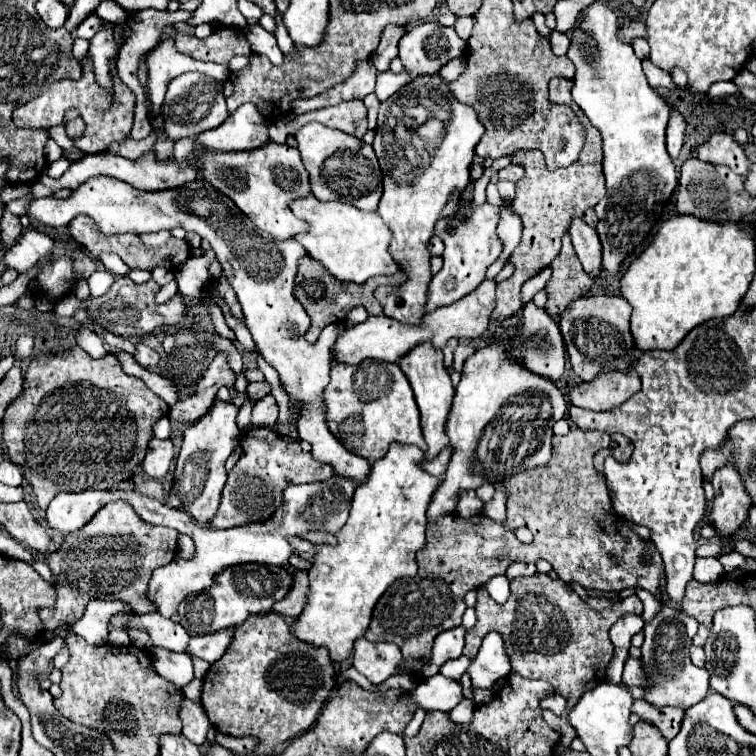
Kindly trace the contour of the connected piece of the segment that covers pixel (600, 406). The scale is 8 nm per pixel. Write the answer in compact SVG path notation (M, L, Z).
M635 368L627 372L603 372L591 382L581 382L569 390L573 406L587 410L611 410L627 402L641 388L639 374Z

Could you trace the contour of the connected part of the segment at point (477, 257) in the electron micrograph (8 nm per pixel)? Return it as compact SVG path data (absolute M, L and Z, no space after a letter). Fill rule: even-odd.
M461 200L459 202L459 214L455 218L445 218L437 222L435 234L443 236L445 242L445 252L443 252L443 268L433 276L431 286L429 286L429 302L427 302L427 310L435 310L441 306L449 306L457 300L461 300L463 296L467 296L469 292L473 292L483 280L485 280L485 272L487 268L499 258L501 254L501 242L495 234L499 222L499 208L491 206L491 204L483 204L481 208L471 212L471 202ZM469 216L469 220L463 224L461 218ZM447 224L455 224L457 232L453 232L451 236L447 236L445 228Z

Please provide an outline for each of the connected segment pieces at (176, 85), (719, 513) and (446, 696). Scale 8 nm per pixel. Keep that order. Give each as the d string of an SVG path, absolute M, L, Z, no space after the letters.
M187 72L177 76L169 84L163 104L163 116L165 116L165 134L173 140L179 140L183 136L197 136L205 130L221 126L229 116L223 96L223 82L213 80L211 76L199 72Z
M729 462L727 466L719 468L711 478L715 500L711 504L709 518L713 522L717 536L731 536L739 530L739 526L747 518L747 510L751 506L751 498L743 490L739 472L735 464Z
M441 673L423 680L413 690L413 698L411 698L411 702L423 706L425 710L441 710L441 712L449 712L461 700L463 700L463 692L461 692L459 682Z

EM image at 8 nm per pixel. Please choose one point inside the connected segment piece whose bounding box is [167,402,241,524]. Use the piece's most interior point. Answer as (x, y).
(200, 475)

